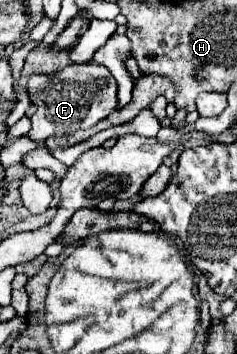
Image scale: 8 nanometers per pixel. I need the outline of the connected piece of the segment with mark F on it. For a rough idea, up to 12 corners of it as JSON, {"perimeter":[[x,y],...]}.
{"perimeter":[[101,64],[33,74],[31,140],[91,128],[117,108]]}

